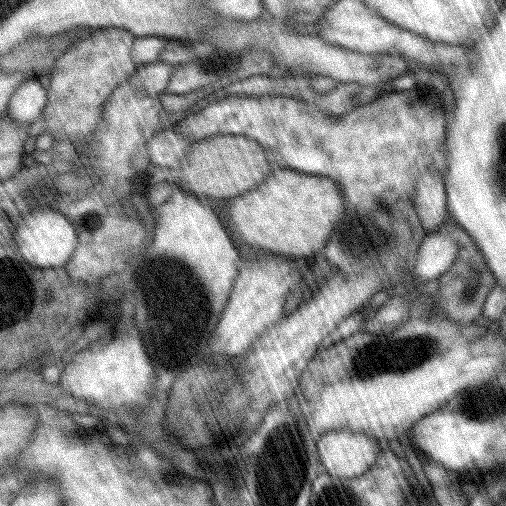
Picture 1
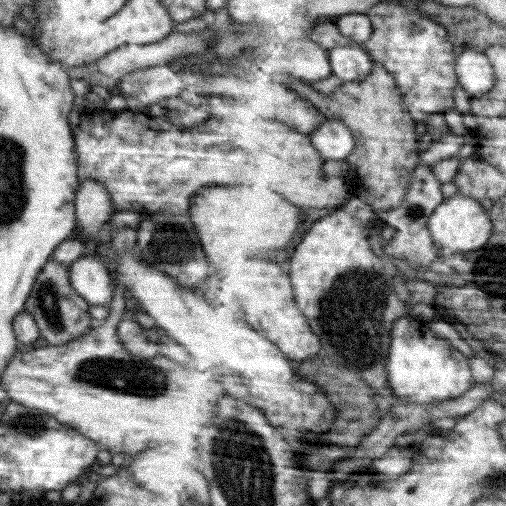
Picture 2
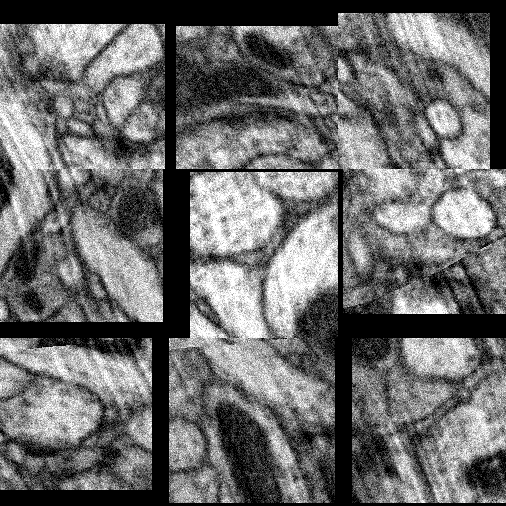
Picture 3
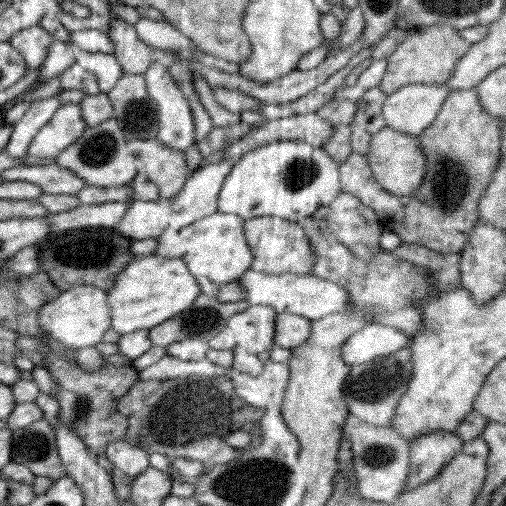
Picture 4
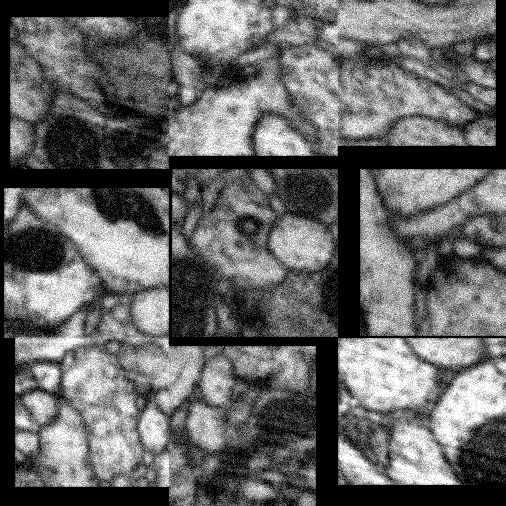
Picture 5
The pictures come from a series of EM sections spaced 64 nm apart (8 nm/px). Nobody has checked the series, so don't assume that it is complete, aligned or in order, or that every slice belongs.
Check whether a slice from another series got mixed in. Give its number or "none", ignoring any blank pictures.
4

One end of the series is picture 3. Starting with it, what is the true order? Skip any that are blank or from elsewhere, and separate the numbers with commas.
3, 2, 1, 5

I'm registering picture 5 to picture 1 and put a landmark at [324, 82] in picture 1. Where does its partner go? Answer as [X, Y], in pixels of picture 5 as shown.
[341, 44]

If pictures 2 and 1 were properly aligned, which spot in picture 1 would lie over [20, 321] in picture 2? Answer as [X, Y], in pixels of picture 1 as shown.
[501, 298]

